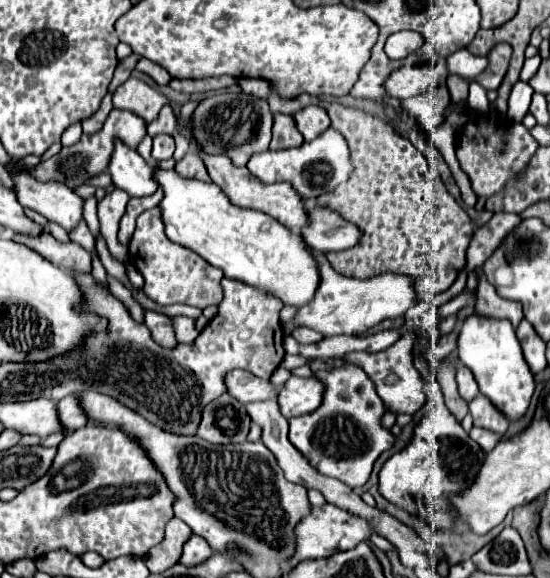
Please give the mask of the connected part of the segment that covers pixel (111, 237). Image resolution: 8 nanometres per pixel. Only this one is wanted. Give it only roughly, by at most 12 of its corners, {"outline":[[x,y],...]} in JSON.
{"outline":[[121,189],[97,205],[101,235],[121,263],[127,249],[117,245],[117,227],[129,195]]}

